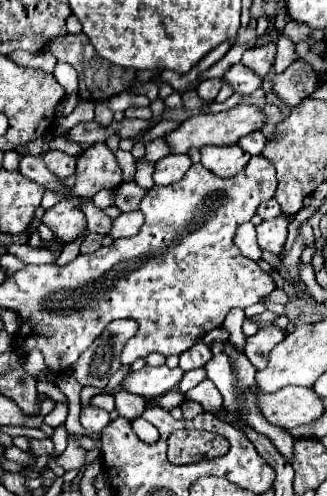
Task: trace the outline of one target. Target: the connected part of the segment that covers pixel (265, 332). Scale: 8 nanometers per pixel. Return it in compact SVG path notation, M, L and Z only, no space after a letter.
M266 325L266 327L260 327L256 335L246 337L244 353L250 359L250 363L256 369L264 369L268 363L268 353L284 339L284 335L286 333L276 325Z

